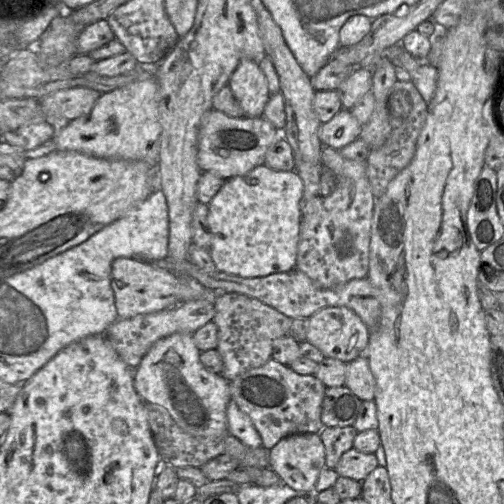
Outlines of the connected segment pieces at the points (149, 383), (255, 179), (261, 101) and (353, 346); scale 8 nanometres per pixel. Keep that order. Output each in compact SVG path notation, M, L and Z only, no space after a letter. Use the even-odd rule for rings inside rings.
M175 333L158 340L135 369L134 388L145 403L164 408L186 433L195 437L223 436L229 434L226 410L231 401L230 381L221 374L209 372L200 361L200 353L194 343L193 334Z
M266 164L255 167L245 175L225 180L208 203L207 222L211 233L209 253L216 269L243 278L254 278L296 268L303 190L303 181L296 170L276 171Z
M243 59L232 73L228 85L238 100L244 117L261 117L270 98L268 82L259 62Z
M345 306L325 307L310 316L307 321L306 342L318 348L325 358L335 358L349 363L365 354L370 330L350 308Z

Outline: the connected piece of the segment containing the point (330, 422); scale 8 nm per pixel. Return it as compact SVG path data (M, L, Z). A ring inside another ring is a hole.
M345 385L326 387L321 411L324 427L352 426L361 404L362 400Z

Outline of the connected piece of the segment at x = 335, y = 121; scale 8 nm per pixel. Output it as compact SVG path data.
M342 109L329 122L321 124L319 139L324 146L339 151L360 136L362 127L350 110Z

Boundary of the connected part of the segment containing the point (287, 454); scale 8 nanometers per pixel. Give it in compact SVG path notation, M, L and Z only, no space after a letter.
M293 434L282 438L270 453L270 468L295 491L313 493L325 468L325 449L319 434Z

